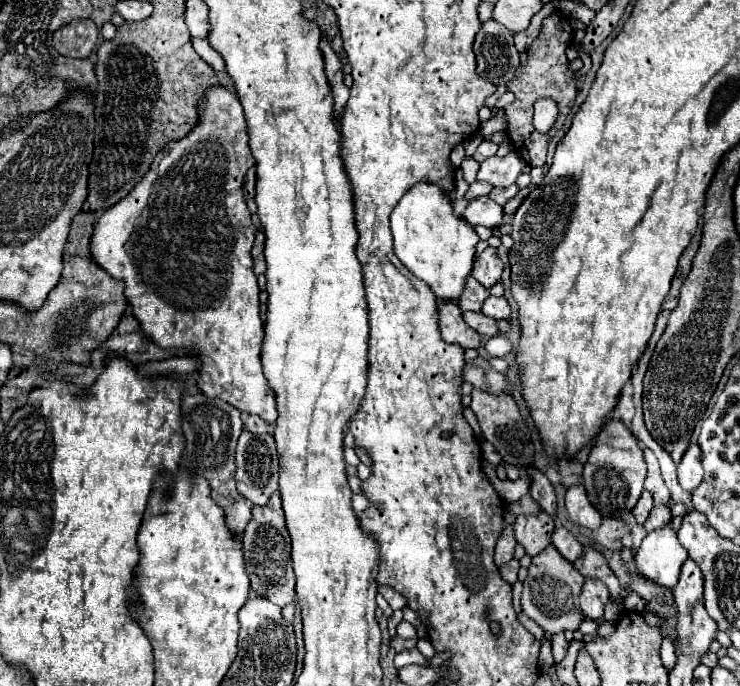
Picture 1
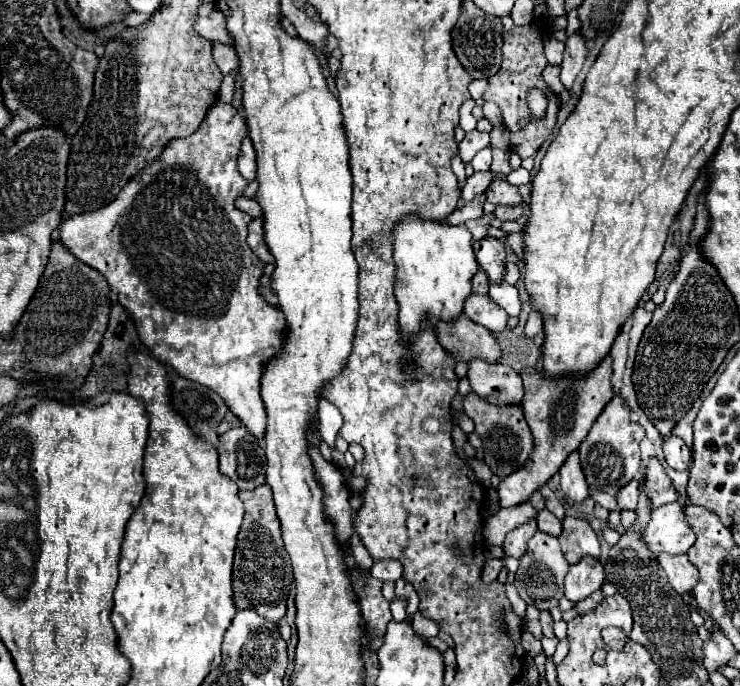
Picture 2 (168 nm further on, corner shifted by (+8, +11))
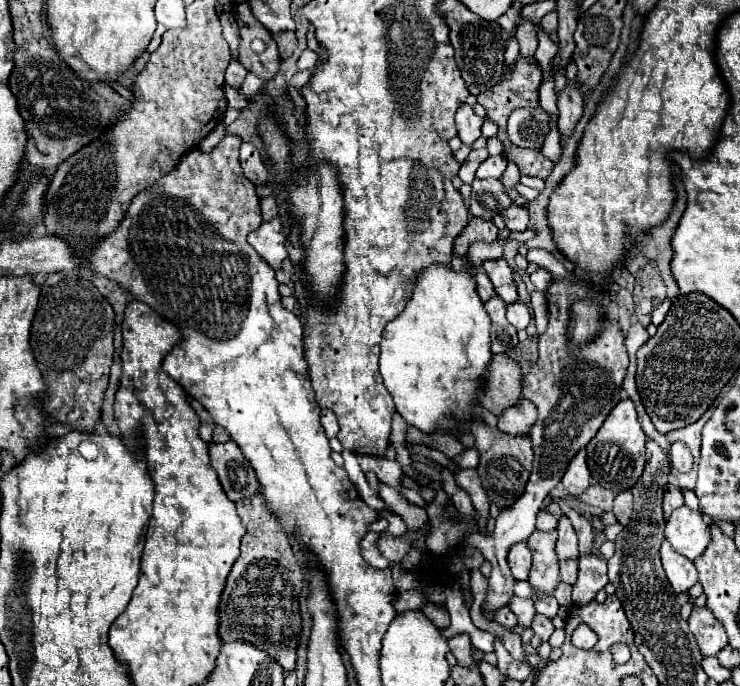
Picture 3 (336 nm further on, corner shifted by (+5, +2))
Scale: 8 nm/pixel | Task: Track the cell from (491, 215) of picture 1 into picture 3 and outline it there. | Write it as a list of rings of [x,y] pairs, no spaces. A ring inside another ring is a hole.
[[[471,217],[467,227],[463,229],[463,233],[457,235],[455,245],[453,245],[453,253],[457,257],[463,257],[467,253],[467,247],[469,247],[471,241],[477,241],[477,239],[493,241],[497,237],[497,233],[499,233],[499,229],[495,227],[493,221],[483,219],[483,217]]]

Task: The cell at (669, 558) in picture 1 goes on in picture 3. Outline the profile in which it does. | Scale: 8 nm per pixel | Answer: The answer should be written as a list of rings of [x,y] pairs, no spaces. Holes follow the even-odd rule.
[[[683,505],[675,509],[667,519],[665,539],[677,553],[695,561],[709,543],[709,521],[701,517],[699,511]]]

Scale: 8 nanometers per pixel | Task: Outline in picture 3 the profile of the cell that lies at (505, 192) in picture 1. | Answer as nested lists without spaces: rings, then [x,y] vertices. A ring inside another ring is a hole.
[[[513,201],[513,203],[511,203],[507,209],[503,209],[499,215],[505,219],[507,229],[511,229],[511,231],[525,231],[525,229],[527,229],[529,211],[527,211],[525,205],[517,205],[517,203]]]

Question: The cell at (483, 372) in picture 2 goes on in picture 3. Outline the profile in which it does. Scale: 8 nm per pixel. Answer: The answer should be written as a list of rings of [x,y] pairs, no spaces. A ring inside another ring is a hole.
[[[521,399],[517,401],[517,405],[507,407],[499,419],[497,419],[497,427],[509,435],[513,433],[529,433],[529,425],[533,425],[533,421],[537,419],[537,409],[529,399]]]

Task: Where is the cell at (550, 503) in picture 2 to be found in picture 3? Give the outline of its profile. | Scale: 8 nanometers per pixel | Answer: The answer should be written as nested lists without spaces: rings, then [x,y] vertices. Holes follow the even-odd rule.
[[[567,515],[559,517],[557,533],[559,533],[559,539],[557,539],[557,555],[559,555],[559,559],[577,557],[577,537],[575,537],[575,529],[573,529],[571,521],[567,519]]]

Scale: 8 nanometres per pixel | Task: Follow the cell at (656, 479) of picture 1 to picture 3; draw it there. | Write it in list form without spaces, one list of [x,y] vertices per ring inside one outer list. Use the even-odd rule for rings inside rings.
[[[667,485],[665,489],[665,495],[663,495],[663,513],[665,517],[669,517],[669,513],[677,507],[683,505],[683,493],[677,485]]]

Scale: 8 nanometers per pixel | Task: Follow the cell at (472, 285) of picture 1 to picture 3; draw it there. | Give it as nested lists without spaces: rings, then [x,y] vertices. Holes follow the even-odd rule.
[[[479,271],[475,277],[477,277],[477,291],[479,291],[479,297],[481,297],[483,301],[489,301],[491,297],[495,297],[495,289],[493,289],[489,277],[487,277],[483,271]]]

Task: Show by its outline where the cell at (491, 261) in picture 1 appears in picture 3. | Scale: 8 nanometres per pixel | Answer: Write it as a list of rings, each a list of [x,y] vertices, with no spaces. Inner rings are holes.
[[[503,257],[501,259],[493,259],[493,261],[485,261],[483,263],[483,271],[489,275],[497,295],[505,303],[517,301],[517,289],[515,289],[515,281],[513,281],[513,271],[511,271],[509,263]]]

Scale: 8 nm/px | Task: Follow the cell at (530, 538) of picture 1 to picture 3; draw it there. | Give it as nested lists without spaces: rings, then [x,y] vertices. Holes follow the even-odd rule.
[[[521,541],[509,549],[507,561],[509,561],[511,573],[515,579],[527,579],[529,569],[531,569],[531,551],[525,541]]]

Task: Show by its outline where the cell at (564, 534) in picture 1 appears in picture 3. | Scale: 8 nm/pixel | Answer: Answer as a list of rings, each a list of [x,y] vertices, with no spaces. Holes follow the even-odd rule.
[[[541,509],[541,513],[537,513],[537,529],[539,531],[555,531],[557,519],[551,513],[547,513],[545,509]]]

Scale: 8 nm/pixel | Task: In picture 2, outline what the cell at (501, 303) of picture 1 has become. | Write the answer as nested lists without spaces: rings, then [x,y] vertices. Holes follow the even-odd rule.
[[[492,284],[490,286],[490,298],[500,306],[500,308],[504,308],[506,310],[506,314],[508,316],[518,316],[520,314],[520,298],[518,298],[518,290],[514,288],[514,286],[510,286],[510,284]]]

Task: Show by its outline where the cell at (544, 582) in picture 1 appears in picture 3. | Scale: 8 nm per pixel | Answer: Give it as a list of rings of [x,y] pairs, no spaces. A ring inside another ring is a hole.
[[[535,531],[527,539],[527,545],[533,551],[533,567],[527,581],[533,587],[537,599],[555,595],[555,589],[561,583],[555,541],[557,541],[557,531],[553,533]]]

